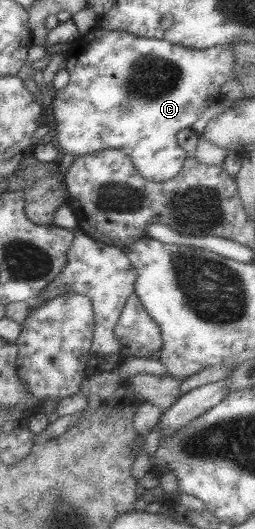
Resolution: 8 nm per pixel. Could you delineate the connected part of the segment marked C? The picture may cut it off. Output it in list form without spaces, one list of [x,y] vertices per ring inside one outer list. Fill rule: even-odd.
[[[105,31],[99,33],[94,41],[84,47],[75,47],[73,51],[68,53],[68,59],[65,64],[65,70],[68,74],[66,85],[55,92],[54,97],[48,99],[52,105],[50,113],[54,116],[55,137],[60,149],[65,154],[72,154],[74,157],[91,154],[103,149],[119,149],[128,156],[128,159],[134,164],[135,170],[146,181],[158,183],[166,181],[174,177],[182,167],[185,160],[185,151],[178,145],[176,141],[176,133],[184,128],[190,128],[192,123],[198,120],[202,113],[213,102],[219,100],[220,86],[231,77],[231,69],[233,68],[233,54],[230,44],[216,45],[207,49],[186,49],[180,45],[172,45],[168,41],[160,41],[155,38],[132,37],[126,32],[121,31]]]

